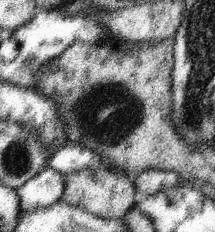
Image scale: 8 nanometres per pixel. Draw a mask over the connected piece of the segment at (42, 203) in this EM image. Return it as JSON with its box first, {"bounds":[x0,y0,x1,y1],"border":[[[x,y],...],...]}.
{"bounds":[18,165,66,212],"border":[[[49,165],[39,175],[32,176],[28,183],[18,190],[23,212],[36,208],[47,208],[63,198],[66,191],[66,178]]]}

